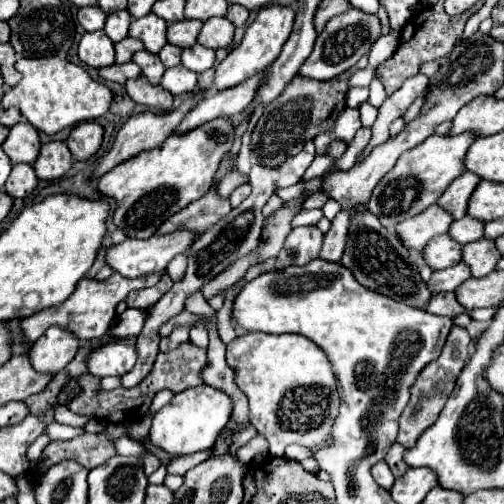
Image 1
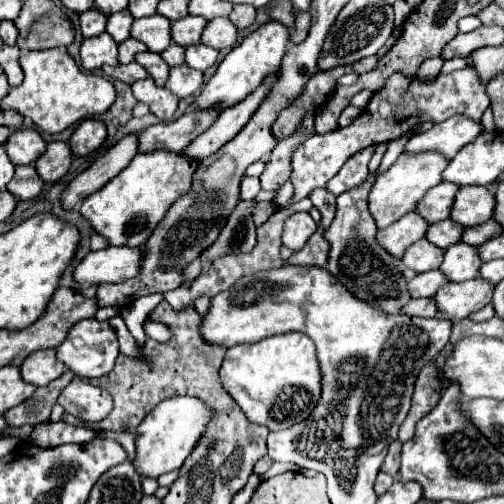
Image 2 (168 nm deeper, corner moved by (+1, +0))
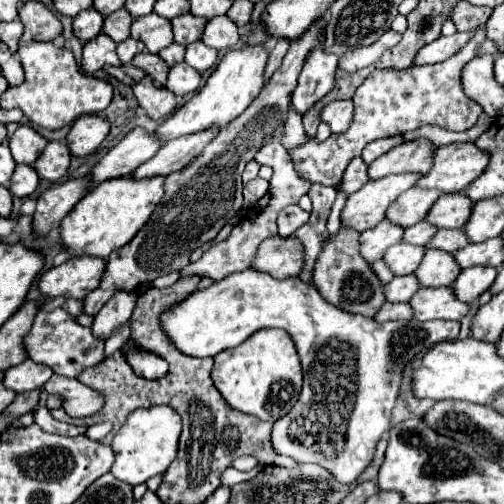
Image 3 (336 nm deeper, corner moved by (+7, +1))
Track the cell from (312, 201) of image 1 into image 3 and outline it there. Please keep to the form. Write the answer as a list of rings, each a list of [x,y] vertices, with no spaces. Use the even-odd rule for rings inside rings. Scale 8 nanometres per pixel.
[[[401,136],[390,137],[386,139],[380,139],[370,142],[364,148],[361,157],[365,163],[371,163],[374,159],[382,156],[387,153],[393,147],[403,143],[404,140]]]

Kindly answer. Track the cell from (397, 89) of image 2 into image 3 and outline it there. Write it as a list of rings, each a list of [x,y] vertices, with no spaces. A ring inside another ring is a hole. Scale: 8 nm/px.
[[[482,25],[474,29],[474,37],[456,55],[452,55],[442,63],[412,67],[404,71],[390,71],[390,69],[372,71],[372,75],[368,75],[368,79],[358,87],[352,99],[356,115],[350,129],[344,135],[332,135],[324,143],[316,143],[314,139],[310,139],[302,147],[290,151],[300,175],[310,183],[336,187],[348,163],[354,157],[358,157],[370,141],[404,135],[420,129],[422,125],[436,125],[446,131],[470,129],[476,123],[478,115],[482,113],[482,107],[474,103],[470,97],[466,97],[466,93],[462,91],[460,73],[464,63],[476,57],[480,43],[484,41],[486,41],[486,31]]]

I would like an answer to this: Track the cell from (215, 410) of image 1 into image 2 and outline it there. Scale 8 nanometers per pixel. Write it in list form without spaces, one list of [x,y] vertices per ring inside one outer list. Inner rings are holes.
[[[172,396],[160,402],[136,428],[136,460],[134,468],[142,476],[158,478],[164,472],[176,470],[194,450],[194,444],[202,438],[208,428],[208,422],[214,418],[214,410],[208,404],[202,404],[196,396]]]

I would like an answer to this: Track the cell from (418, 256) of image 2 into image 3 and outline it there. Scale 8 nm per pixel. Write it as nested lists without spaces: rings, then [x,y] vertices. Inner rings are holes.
[[[398,243],[398,245],[392,245],[384,253],[382,261],[388,265],[388,269],[394,275],[410,275],[410,273],[416,271],[416,267],[420,265],[422,257],[424,257],[424,247]]]

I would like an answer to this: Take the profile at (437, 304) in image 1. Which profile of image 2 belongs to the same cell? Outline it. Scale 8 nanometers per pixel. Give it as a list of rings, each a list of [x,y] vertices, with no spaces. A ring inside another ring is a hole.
[[[434,296],[432,298],[410,300],[410,304],[406,304],[406,308],[402,308],[402,312],[408,314],[408,316],[422,316],[422,318],[438,316],[438,308],[434,304]]]

